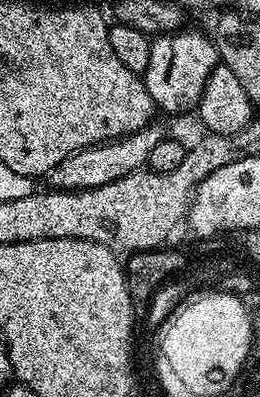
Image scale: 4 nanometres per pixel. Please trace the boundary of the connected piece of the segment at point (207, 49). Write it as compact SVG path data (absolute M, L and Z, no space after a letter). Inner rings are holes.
M182 29L175 34L163 34L152 39L151 60L144 72L145 87L151 92L151 100L158 111L166 110L169 114L185 114L188 110L196 111L203 96L204 85L212 70L219 64L217 46L208 33L200 34L197 30Z

